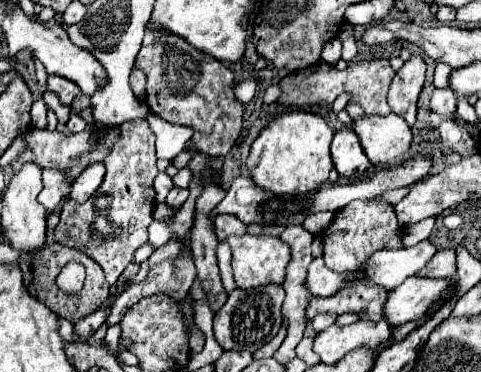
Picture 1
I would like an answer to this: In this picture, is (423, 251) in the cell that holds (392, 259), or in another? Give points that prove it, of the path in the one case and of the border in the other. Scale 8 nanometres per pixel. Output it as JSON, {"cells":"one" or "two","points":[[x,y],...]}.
{"cells":"one","points":[[409,260]]}

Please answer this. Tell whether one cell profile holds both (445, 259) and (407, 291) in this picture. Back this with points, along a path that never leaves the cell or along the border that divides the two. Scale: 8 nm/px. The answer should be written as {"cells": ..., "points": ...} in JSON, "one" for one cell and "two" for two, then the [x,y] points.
{"cells":"two","points":[[419,275],[430,278],[454,278]]}

